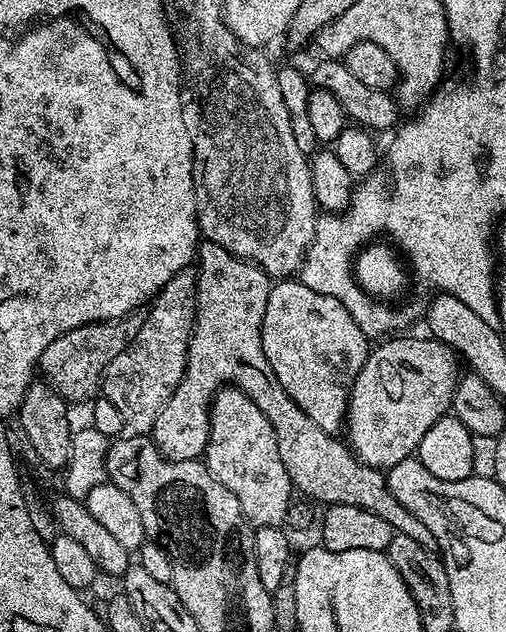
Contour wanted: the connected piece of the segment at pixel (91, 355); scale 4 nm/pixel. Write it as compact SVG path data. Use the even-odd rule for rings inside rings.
M137 311L119 317L116 321L95 321L74 327L74 331L58 335L58 339L54 339L54 343L50 343L46 351L42 351L39 372L42 377L44 373L45 379L52 384L49 386L69 402L75 403L83 397L95 398L102 385L104 368L128 346L132 334L142 331L142 323L146 323L147 318L147 312Z

